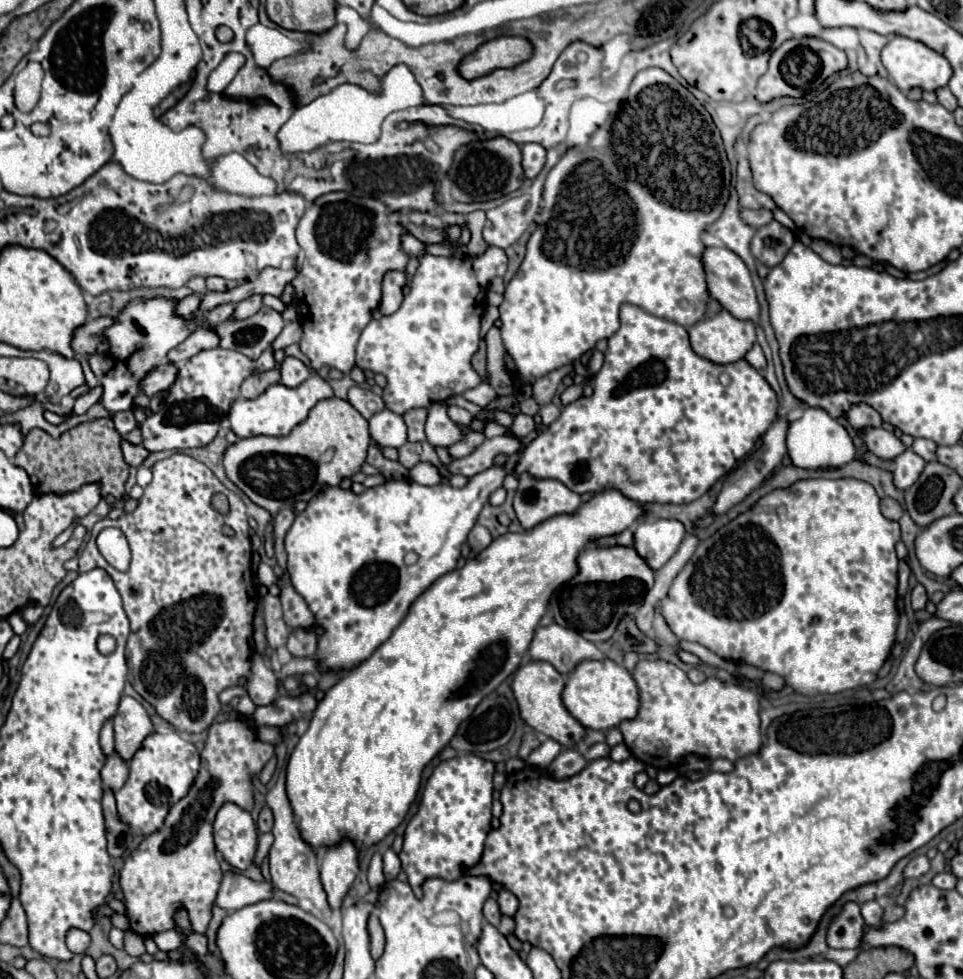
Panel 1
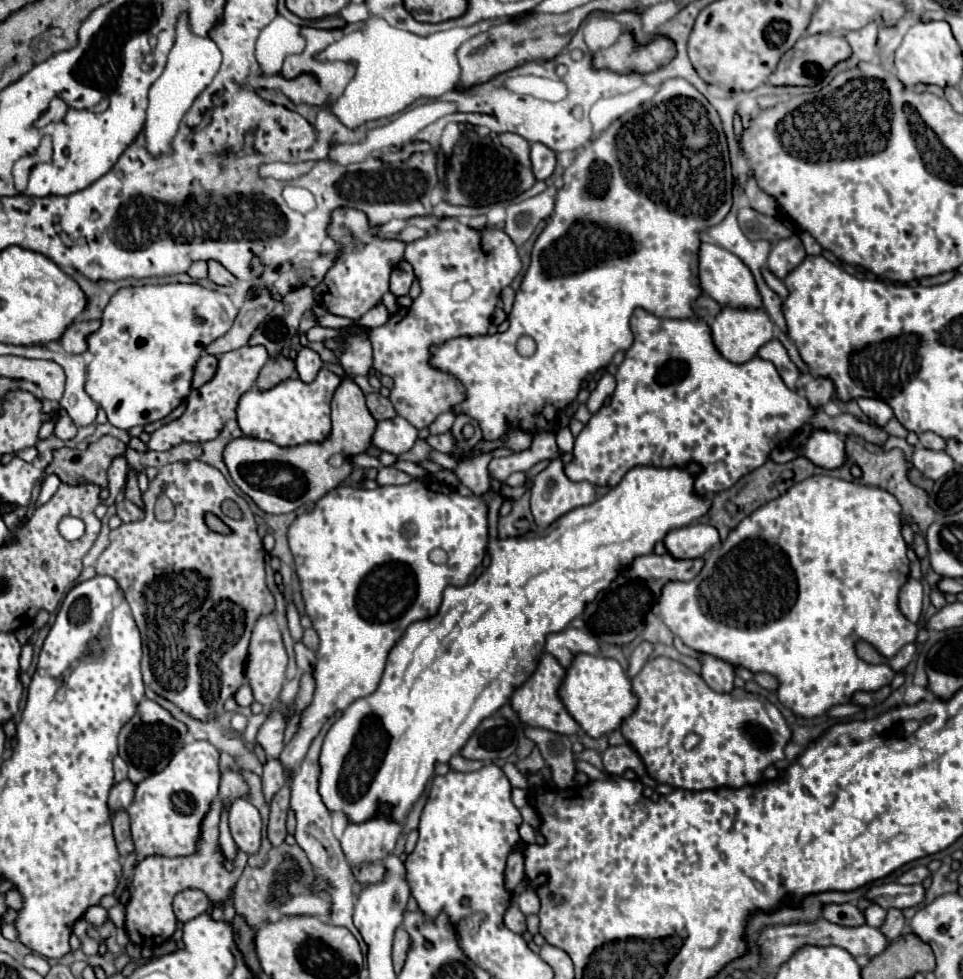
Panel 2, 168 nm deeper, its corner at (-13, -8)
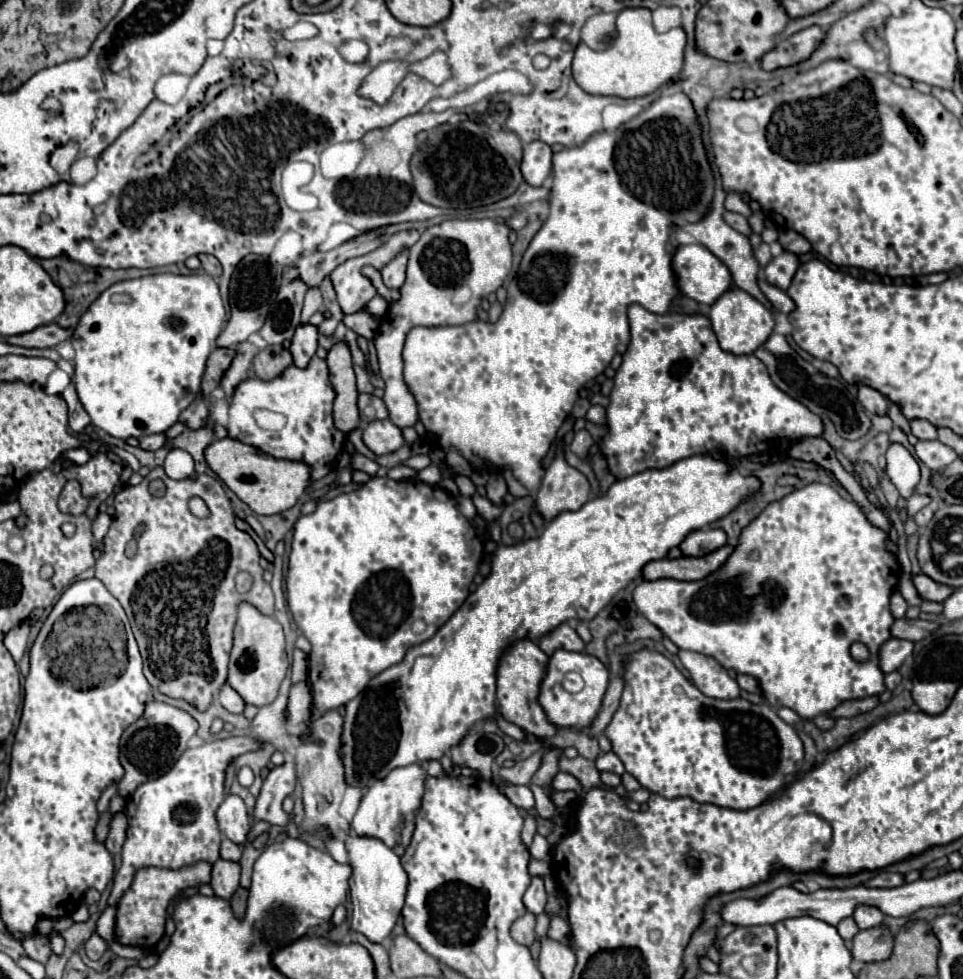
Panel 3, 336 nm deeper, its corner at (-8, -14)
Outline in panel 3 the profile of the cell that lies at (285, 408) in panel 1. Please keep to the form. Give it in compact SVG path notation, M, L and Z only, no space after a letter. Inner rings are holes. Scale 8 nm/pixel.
M313 356L307 368L289 366L281 376L273 380L261 380L257 376L245 378L235 388L235 394L231 398L227 432L229 438L255 446L273 458L305 462L311 468L311 482L315 482L333 470L337 456L345 448L345 434L337 430L333 424L333 400L335 400L335 390L329 382L327 362L319 356ZM257 408L285 414L287 424L283 426L283 430L271 432L259 428L253 420L253 412Z

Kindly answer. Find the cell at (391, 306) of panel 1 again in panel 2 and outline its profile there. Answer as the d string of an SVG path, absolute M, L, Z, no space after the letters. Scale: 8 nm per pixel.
M404 260L394 268L394 272L390 276L390 292L394 296L408 296L412 282L414 282L414 270Z

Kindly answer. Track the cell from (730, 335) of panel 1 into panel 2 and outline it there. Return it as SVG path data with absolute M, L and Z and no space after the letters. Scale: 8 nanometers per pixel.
M722 308L722 312L716 316L716 320L710 326L712 332L712 342L716 346L716 350L730 362L734 364L744 364L748 360L752 360L758 350L768 344L774 336L772 336L774 324L770 322L770 318L766 316L766 312L760 310L736 310L736 308Z

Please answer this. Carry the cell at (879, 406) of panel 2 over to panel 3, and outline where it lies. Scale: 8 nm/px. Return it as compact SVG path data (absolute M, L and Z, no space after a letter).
M861 386L859 398L861 398L861 404L865 406L865 410L869 410L871 414L885 414L889 408L889 400L871 386Z

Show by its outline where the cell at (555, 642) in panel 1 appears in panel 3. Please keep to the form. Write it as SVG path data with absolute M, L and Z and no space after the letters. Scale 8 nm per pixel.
M563 622L563 624L559 624L555 630L551 630L549 634L545 634L545 636L541 636L539 640L537 640L537 644L539 644L539 648L547 654L547 656L551 656L555 650L559 650L559 648L563 648L563 650L573 650L573 652L581 652L583 648L585 648L585 644L583 644L583 640L579 638L579 634L567 624L567 622Z

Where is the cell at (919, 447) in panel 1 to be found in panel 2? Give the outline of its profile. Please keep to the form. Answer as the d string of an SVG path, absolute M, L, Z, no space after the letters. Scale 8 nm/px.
M924 432L922 436L920 436L920 442L918 442L918 446L922 446L922 448L928 448L928 450L946 450L946 442L940 438L940 436L936 436L934 432Z

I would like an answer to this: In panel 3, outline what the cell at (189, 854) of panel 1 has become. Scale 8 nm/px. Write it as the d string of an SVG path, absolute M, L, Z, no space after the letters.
M199 862L195 866L187 866L181 870L165 870L165 868L139 868L133 876L129 890L121 896L117 904L117 918L115 918L115 940L125 946L137 948L151 948L159 942L165 932L165 916L169 902L185 888L197 888L199 884L209 882L211 878L211 864Z

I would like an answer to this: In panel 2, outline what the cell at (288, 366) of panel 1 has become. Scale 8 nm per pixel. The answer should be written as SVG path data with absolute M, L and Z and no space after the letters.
M302 348L298 352L298 358L296 358L296 372L298 372L298 378L302 382L312 382L316 378L316 374L320 372L322 368L322 362L320 362L320 356L316 352L312 352L310 348Z

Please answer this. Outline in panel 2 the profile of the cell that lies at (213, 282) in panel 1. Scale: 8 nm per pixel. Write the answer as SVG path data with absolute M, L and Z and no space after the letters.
M210 260L208 262L208 270L210 270L210 280L216 284L216 286L232 286L238 282L236 276L232 276L226 268L222 268L222 264Z

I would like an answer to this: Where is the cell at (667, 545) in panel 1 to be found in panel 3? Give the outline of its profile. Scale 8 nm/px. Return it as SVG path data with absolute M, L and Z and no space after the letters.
M721 528L695 530L685 538L685 542L681 544L681 550L685 556L707 556L717 548L725 546L725 542L727 542L727 534Z

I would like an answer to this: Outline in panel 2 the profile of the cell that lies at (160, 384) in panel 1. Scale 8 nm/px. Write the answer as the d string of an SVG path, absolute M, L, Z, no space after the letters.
M202 354L194 366L194 376L192 376L192 390L200 388L202 384L206 384L214 372L216 372L216 356L210 356L210 354Z

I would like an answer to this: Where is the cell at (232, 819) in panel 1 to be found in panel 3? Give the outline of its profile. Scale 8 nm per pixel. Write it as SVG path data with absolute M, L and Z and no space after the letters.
M235 794L225 796L225 800L217 808L215 816L217 816L221 834L227 836L231 842L243 846L247 840L251 822L249 822L249 814L247 814L247 808L241 802L241 798L237 798Z

